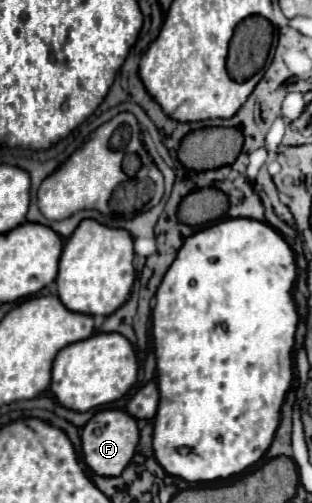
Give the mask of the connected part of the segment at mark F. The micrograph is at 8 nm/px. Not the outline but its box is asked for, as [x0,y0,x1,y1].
[82,409,138,477]

